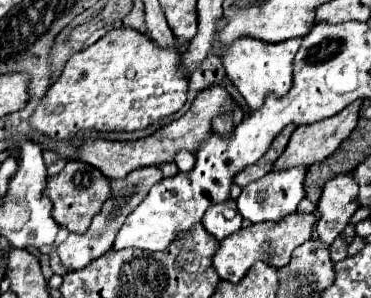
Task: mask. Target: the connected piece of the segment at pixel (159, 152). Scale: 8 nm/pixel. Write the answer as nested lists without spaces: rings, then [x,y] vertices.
[[[215,84],[203,92],[199,92],[199,96],[193,100],[191,108],[187,114],[183,114],[181,118],[173,120],[171,124],[159,128],[157,132],[139,138],[139,140],[131,140],[131,142],[113,142],[113,140],[83,140],[81,146],[77,148],[75,156],[77,160],[83,160],[91,166],[95,166],[97,170],[101,170],[109,180],[115,178],[125,178],[131,170],[141,168],[141,166],[159,166],[163,162],[173,162],[175,154],[179,150],[189,150],[195,152],[197,146],[209,136],[211,132],[211,118],[223,114],[223,112],[231,112],[237,106],[237,102],[231,98],[231,94],[227,92],[227,88],[223,84]]]

